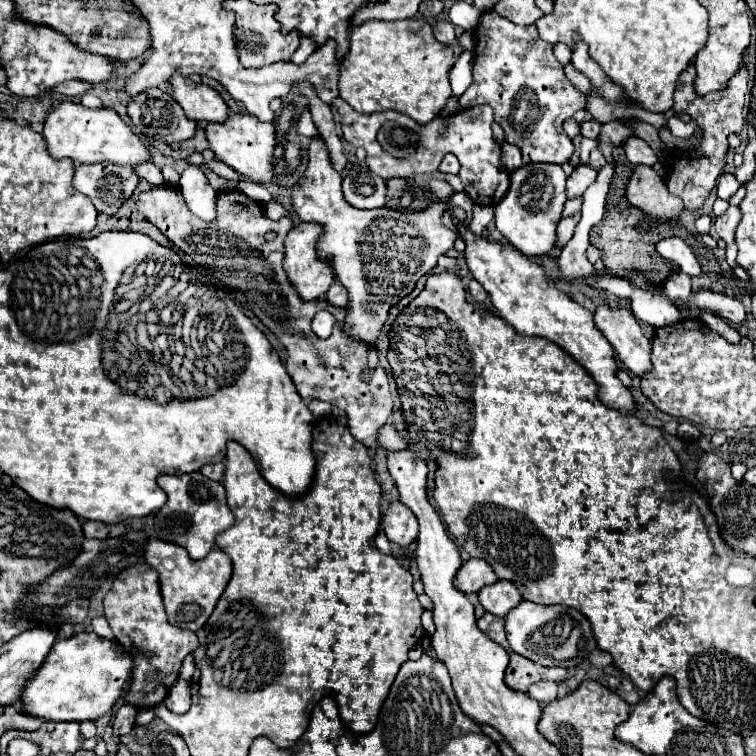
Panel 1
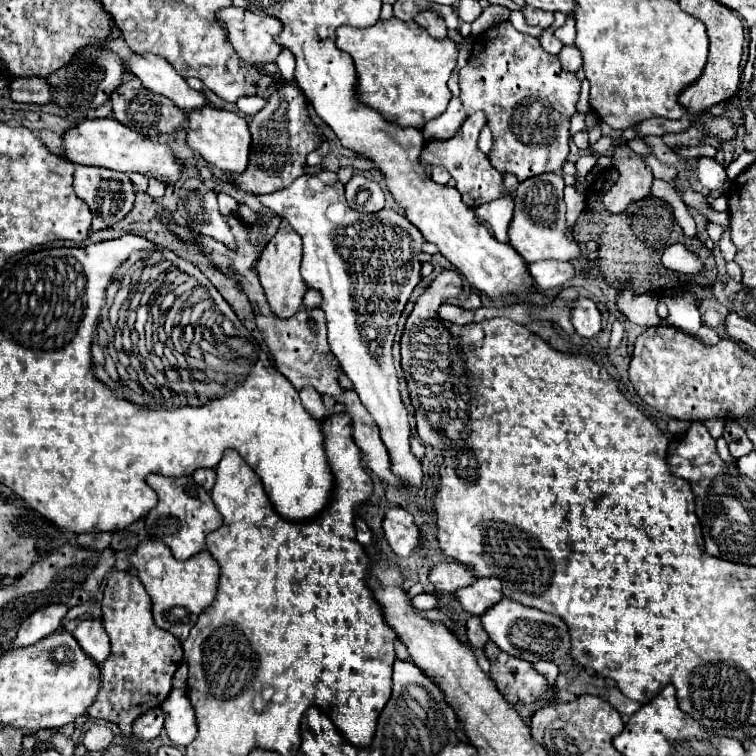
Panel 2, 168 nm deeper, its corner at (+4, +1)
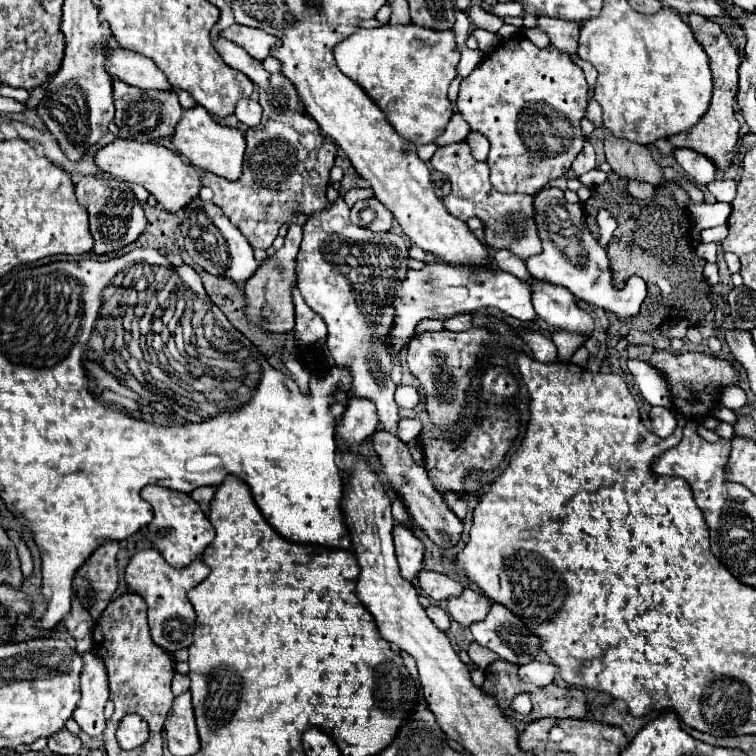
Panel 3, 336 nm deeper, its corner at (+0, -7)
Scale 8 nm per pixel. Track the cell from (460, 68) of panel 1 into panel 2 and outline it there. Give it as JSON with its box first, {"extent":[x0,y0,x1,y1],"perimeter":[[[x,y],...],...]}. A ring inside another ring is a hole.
{"extent":[424,97,466,141],"perimeter":[[[454,97],[446,109],[446,113],[442,113],[440,117],[428,121],[424,125],[424,139],[430,141],[430,139],[450,139],[454,137],[454,133],[460,129],[460,125],[464,123],[466,119],[466,113],[464,113],[464,107],[460,103],[458,97]]]}

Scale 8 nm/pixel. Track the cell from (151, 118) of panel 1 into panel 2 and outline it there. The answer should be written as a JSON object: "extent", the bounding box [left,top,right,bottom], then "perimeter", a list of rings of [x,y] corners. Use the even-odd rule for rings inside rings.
{"extent":[110,77,186,135],"perimeter":[[[136,77],[124,79],[122,85],[116,87],[116,91],[110,95],[110,103],[112,103],[114,119],[130,129],[136,129],[142,135],[174,133],[176,129],[180,129],[184,125],[184,119],[186,119],[186,115],[168,97],[150,93],[146,87],[142,87],[142,83]]]}

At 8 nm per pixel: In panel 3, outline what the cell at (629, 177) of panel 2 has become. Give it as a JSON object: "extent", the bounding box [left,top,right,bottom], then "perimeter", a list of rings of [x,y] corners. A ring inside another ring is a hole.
{"extent":[604,135,664,185],"perimeter":[[[606,135],[604,151],[612,171],[624,179],[658,185],[664,177],[662,177],[660,165],[650,155],[650,149],[646,145],[632,143],[632,141],[630,141],[630,147],[626,145],[628,145],[628,139]]]}

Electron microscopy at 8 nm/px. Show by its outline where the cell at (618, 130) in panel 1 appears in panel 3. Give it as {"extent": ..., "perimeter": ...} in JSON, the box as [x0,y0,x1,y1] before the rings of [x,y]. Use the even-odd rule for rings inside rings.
{"extent":[668,13,742,171],"perimeter":[[[692,13],[692,15],[688,15],[688,25],[692,27],[696,39],[702,43],[704,51],[708,53],[712,79],[714,79],[714,91],[712,91],[712,101],[710,101],[708,111],[704,113],[704,117],[692,129],[686,131],[686,137],[672,135],[672,137],[668,137],[668,141],[674,147],[688,147],[688,149],[694,149],[694,151],[698,151],[702,155],[708,155],[716,163],[716,167],[720,171],[724,171],[724,169],[730,167],[730,163],[732,163],[732,149],[734,149],[734,145],[740,139],[738,137],[740,125],[738,125],[736,115],[734,115],[734,99],[736,99],[736,93],[738,93],[738,67],[742,63],[742,57],[732,47],[728,35],[724,33],[724,29],[718,23]]]}

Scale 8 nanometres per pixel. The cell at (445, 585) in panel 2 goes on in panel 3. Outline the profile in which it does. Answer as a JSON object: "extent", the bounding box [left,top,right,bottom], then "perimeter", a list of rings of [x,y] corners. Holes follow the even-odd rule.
{"extent":[418,571,464,601],"perimeter":[[[420,571],[418,581],[420,581],[420,587],[422,587],[424,595],[432,597],[434,601],[442,601],[442,599],[448,599],[448,597],[458,597],[464,591],[462,583],[450,579],[444,573],[436,573],[436,571]]]}

